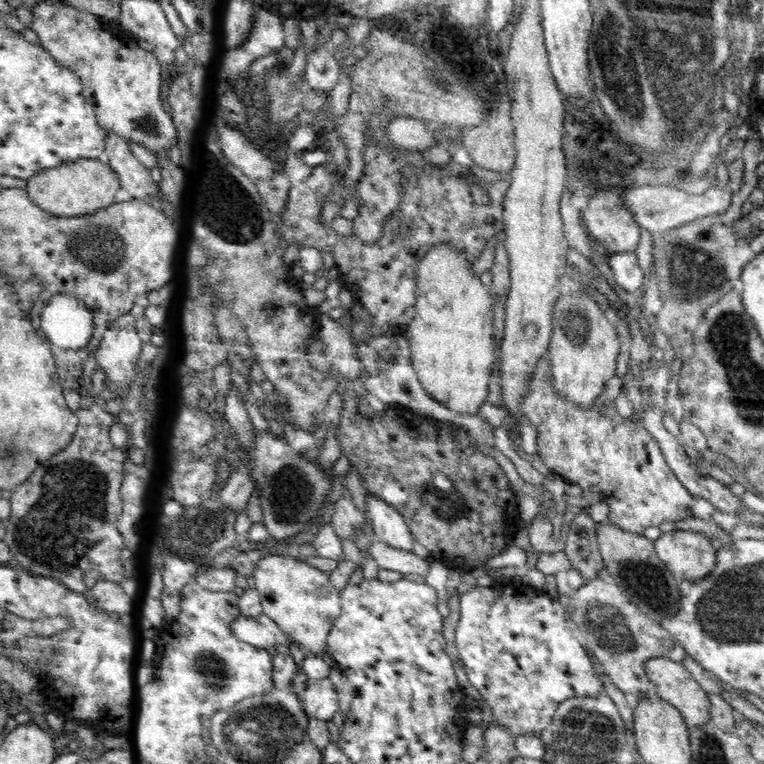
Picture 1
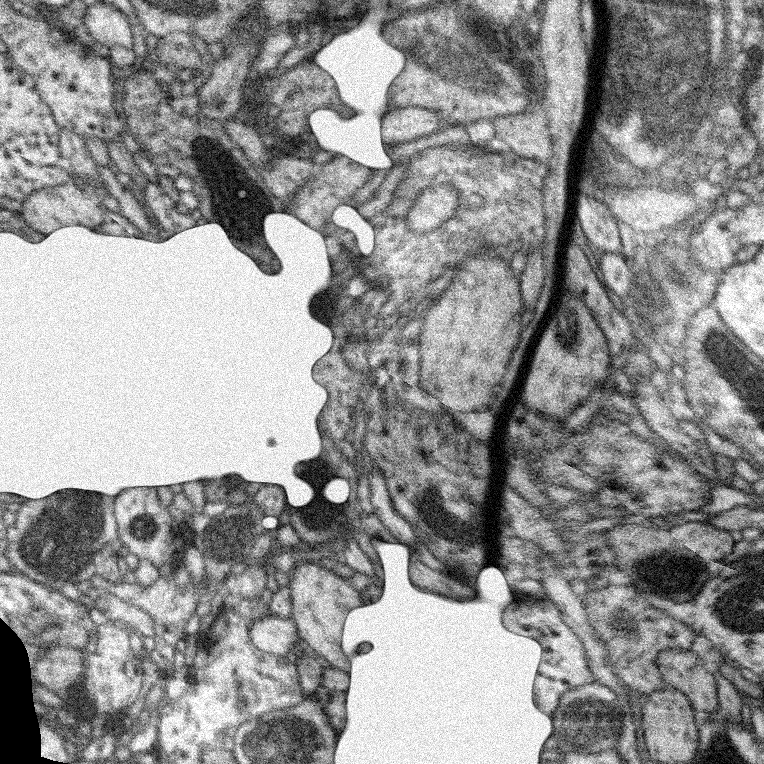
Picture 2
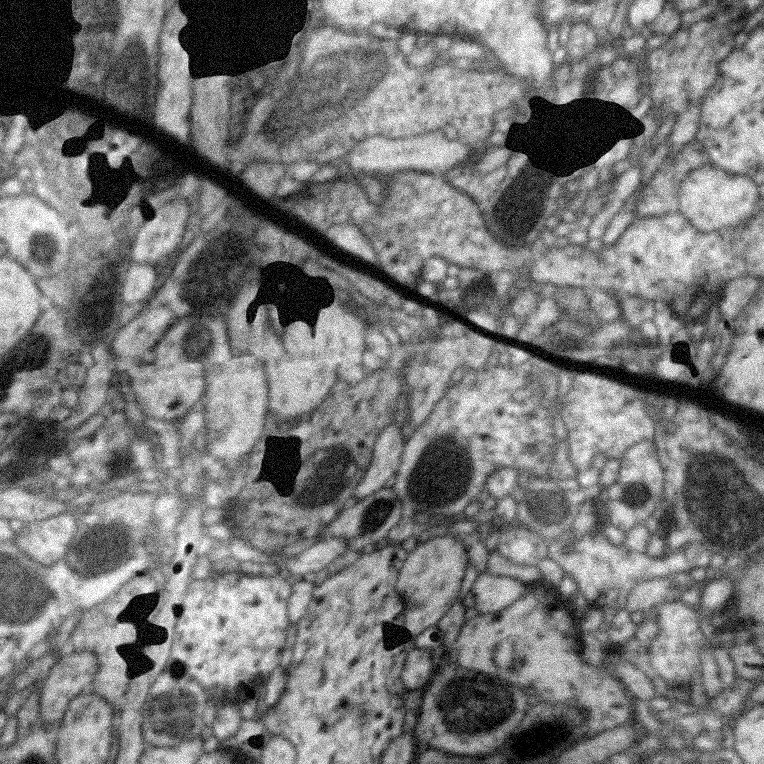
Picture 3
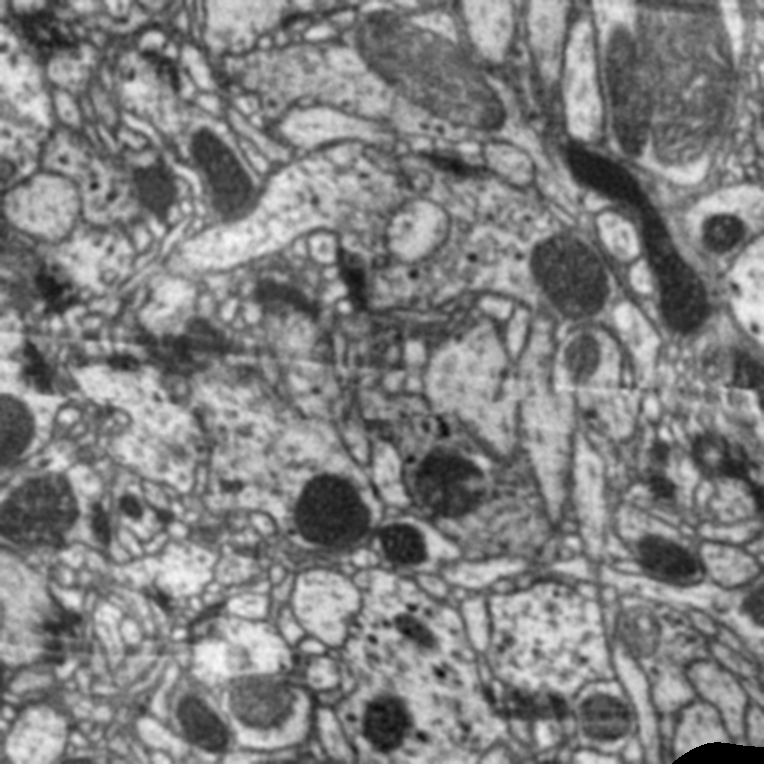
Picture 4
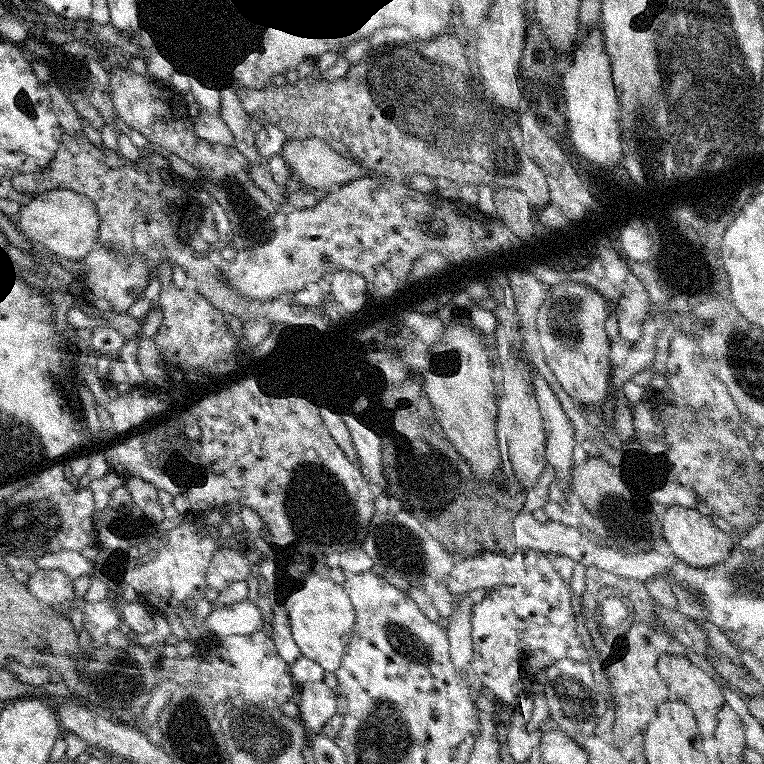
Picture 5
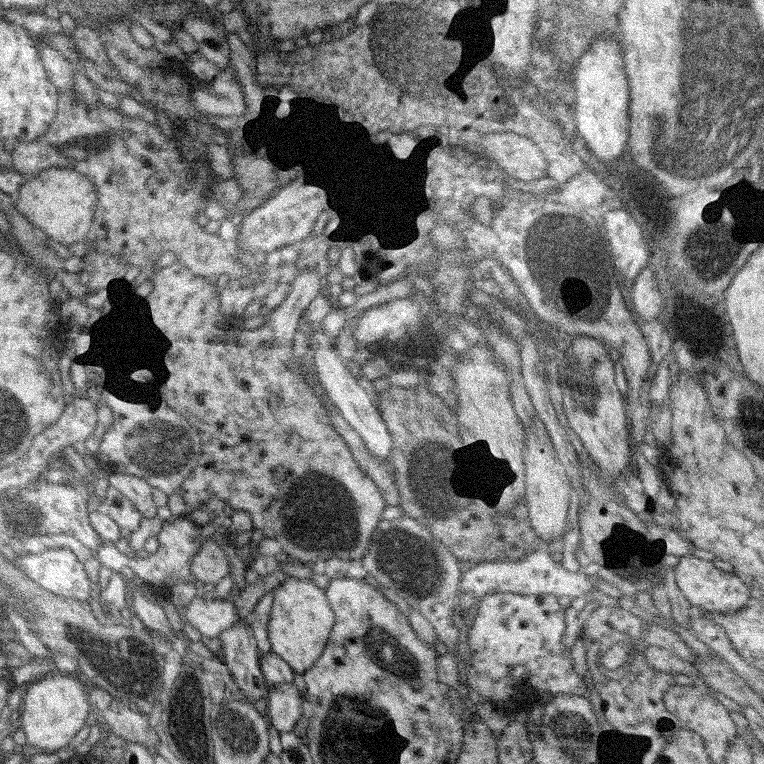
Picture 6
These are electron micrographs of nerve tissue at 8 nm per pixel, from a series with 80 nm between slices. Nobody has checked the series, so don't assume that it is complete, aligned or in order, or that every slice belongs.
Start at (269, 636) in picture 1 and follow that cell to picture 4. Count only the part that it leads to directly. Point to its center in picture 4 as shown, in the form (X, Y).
(250, 607)

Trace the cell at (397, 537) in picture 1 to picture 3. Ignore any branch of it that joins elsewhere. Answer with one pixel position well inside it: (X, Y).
(388, 450)

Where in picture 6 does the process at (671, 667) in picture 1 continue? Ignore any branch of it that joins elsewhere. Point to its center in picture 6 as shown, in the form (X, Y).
(696, 707)

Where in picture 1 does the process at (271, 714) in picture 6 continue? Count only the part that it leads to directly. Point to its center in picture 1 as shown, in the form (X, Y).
(319, 700)

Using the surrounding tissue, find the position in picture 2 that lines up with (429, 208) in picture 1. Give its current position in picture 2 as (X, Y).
(458, 185)

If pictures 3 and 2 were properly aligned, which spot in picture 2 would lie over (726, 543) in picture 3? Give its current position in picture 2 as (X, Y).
(67, 571)

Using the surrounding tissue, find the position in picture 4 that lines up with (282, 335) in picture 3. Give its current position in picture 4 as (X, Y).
(510, 348)

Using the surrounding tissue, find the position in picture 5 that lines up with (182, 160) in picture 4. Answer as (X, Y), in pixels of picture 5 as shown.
(201, 190)

